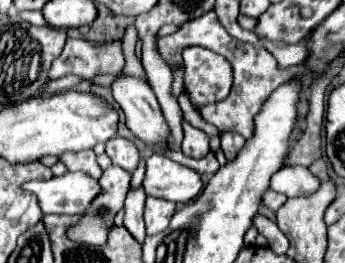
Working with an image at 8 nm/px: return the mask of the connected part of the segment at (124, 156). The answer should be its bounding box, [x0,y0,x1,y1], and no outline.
[106,138,140,172]

